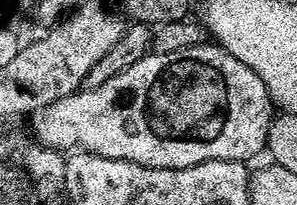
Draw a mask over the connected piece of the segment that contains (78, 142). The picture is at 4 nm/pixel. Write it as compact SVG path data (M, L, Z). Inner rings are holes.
M212 41L174 52L146 54L106 81L85 86L30 115L31 134L45 147L55 147L61 153L75 149L154 169L186 169L211 159L248 161L251 155L265 150L273 118L274 104L262 77Z

